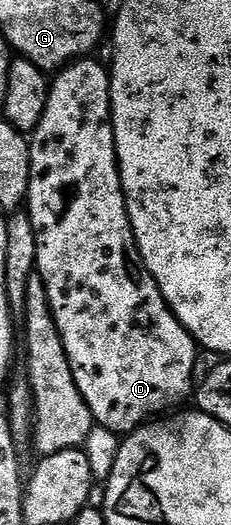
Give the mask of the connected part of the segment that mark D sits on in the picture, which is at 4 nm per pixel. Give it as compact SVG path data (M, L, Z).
M92 58L72 60L54 73L47 90L45 110L41 114L39 124L29 136L29 190L25 201L25 211L31 220L33 234L37 244L35 267L38 279L43 281L47 291L47 302L51 307L51 316L55 320L55 329L59 331L65 354L69 358L69 366L73 370L73 378L77 382L77 390L81 390L81 398L89 406L91 416L100 428L107 428L116 434L135 431L148 418L158 417L168 410L174 409L178 400L188 399L193 388L191 375L195 372L195 352L197 345L193 337L184 330L181 322L172 314L159 293L155 281L147 275L137 259L135 237L131 235L131 223L127 217L127 207L123 201L123 187L119 181L119 163L115 157L115 139L111 129L111 77L108 69L103 68Z

